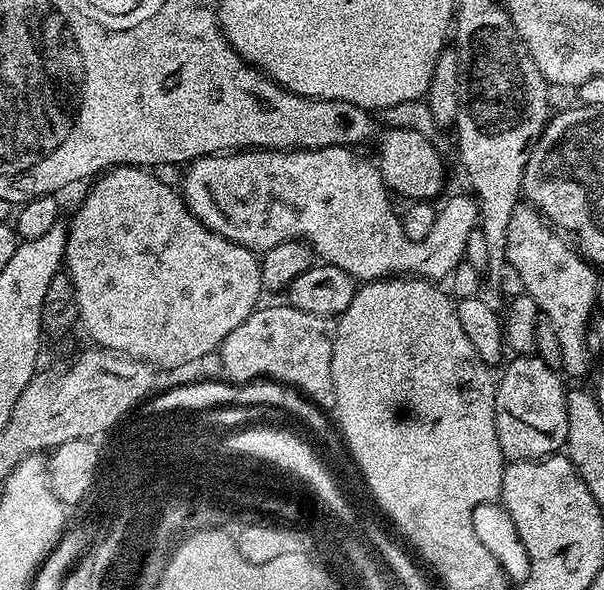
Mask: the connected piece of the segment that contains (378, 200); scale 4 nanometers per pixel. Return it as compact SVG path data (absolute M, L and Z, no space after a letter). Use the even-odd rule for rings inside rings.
M335 146L333 148L296 148L293 150L279 150L276 148L256 148L253 150L231 150L225 154L216 156L202 156L199 160L191 160L185 169L186 177L182 180L180 195L190 207L190 212L208 230L236 242L240 246L249 248L255 254L267 252L272 246L280 246L280 242L285 240L300 240L310 245L315 257L323 264L331 264L340 270L344 270L349 276L354 277L358 282L369 282L372 280L385 280L389 277L418 277L422 280L442 282L449 277L456 265L463 263L465 246L468 244L468 234L474 228L479 227L480 213L478 211L478 201L473 195L454 196L446 205L441 205L436 222L432 226L432 234L428 238L413 240L404 234L402 229L401 215L390 205L392 199L386 183L382 181L382 173L378 171L373 163L361 160L357 156L355 149L350 146Z

